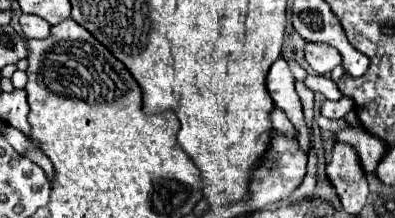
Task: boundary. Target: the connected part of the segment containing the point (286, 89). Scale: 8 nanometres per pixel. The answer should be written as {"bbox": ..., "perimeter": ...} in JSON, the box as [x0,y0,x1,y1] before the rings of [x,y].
{"bbox":[267,58,309,154],"perimeter":[[[279,58],[267,76],[267,90],[275,102],[277,108],[281,108],[287,118],[291,120],[291,124],[297,128],[299,132],[299,146],[305,154],[309,154],[309,132],[307,132],[307,122],[303,118],[303,108],[299,102],[299,96],[295,92],[295,76],[289,70],[287,62],[283,58]]]}

